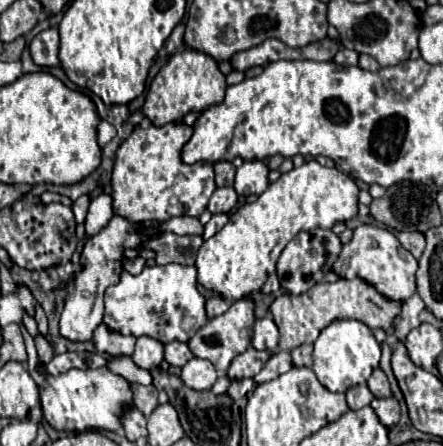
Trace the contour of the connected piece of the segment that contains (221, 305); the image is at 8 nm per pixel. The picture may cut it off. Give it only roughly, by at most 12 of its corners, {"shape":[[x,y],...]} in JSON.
{"shape":[[222,297],[206,301],[206,315],[214,319],[228,311],[230,303]]}

